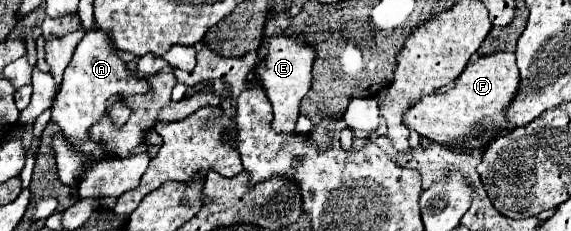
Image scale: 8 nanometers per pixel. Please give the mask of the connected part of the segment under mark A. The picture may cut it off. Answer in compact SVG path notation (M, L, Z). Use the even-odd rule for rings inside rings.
M93 27L79 41L79 45L73 53L73 61L69 63L69 67L63 73L61 91L53 101L51 121L55 121L63 129L69 143L79 153L91 155L93 159L101 159L105 155L103 147L89 137L89 127L105 115L105 111L107 111L105 107L107 107L109 97L113 97L113 95L119 95L119 97L141 95L147 91L149 91L147 81L141 79L139 75L131 73L127 69L127 63L117 55L117 49L113 45L111 35L99 27Z

